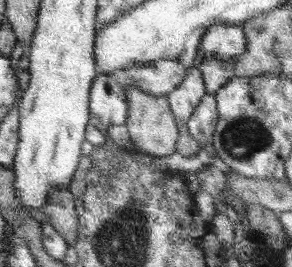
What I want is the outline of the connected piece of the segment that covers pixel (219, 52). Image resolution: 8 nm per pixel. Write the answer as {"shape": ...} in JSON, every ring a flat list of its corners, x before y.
{"shape":[[217,24,202,36,204,60,234,60,247,49,246,32,240,24]]}

